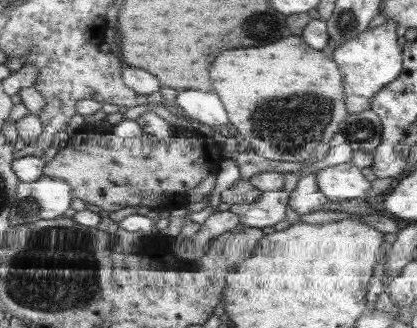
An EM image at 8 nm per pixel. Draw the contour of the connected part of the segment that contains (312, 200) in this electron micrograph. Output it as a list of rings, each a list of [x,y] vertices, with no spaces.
[[[306,174],[298,179],[296,187],[288,194],[288,206],[292,211],[302,215],[320,211],[326,205],[328,198],[316,187],[316,174]]]

